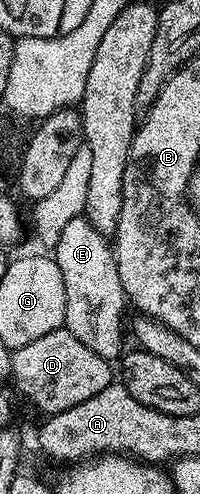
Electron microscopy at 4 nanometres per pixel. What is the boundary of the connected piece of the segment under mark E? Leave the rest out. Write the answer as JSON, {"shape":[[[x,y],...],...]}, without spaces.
{"shape":[[[81,214],[71,219],[62,230],[62,238],[58,238],[54,249],[54,258],[58,262],[58,270],[62,270],[62,282],[66,286],[64,327],[74,334],[74,338],[78,338],[78,342],[94,350],[94,354],[109,362],[119,361],[126,348],[124,332],[120,329],[126,297],[118,278],[118,266],[109,237],[103,236]]]}

